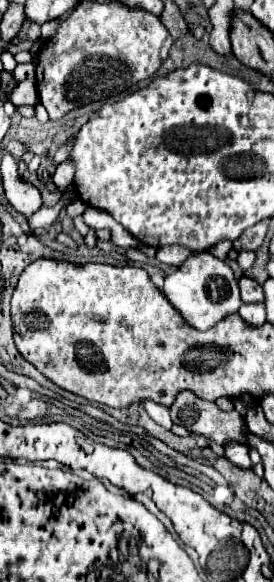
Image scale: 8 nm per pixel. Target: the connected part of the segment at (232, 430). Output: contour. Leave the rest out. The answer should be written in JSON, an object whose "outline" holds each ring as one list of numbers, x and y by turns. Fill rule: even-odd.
{"outline":[[182,391,176,397,170,415,176,425,184,425,190,433,204,435,222,447,224,443,234,441,252,449,244,437,244,417,238,411,222,411,216,403,202,401,192,391]]}

